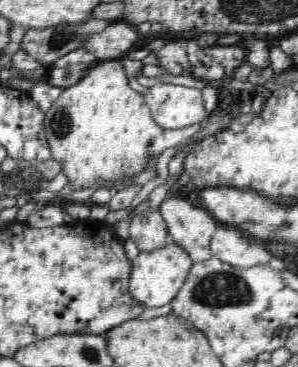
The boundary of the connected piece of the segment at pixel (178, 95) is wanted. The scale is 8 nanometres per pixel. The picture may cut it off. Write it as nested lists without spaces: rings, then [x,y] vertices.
[[[158,82],[142,95],[152,119],[162,128],[176,130],[208,118],[202,89]]]

